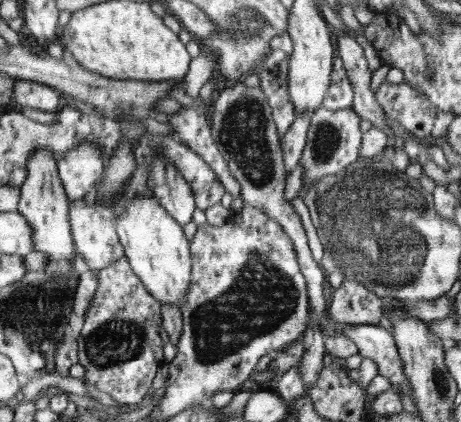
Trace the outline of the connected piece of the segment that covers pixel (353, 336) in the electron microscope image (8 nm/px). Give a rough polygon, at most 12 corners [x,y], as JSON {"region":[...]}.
{"region":[[320,321],[324,338],[343,335],[373,359],[400,397],[412,397],[394,337],[380,326]]}

